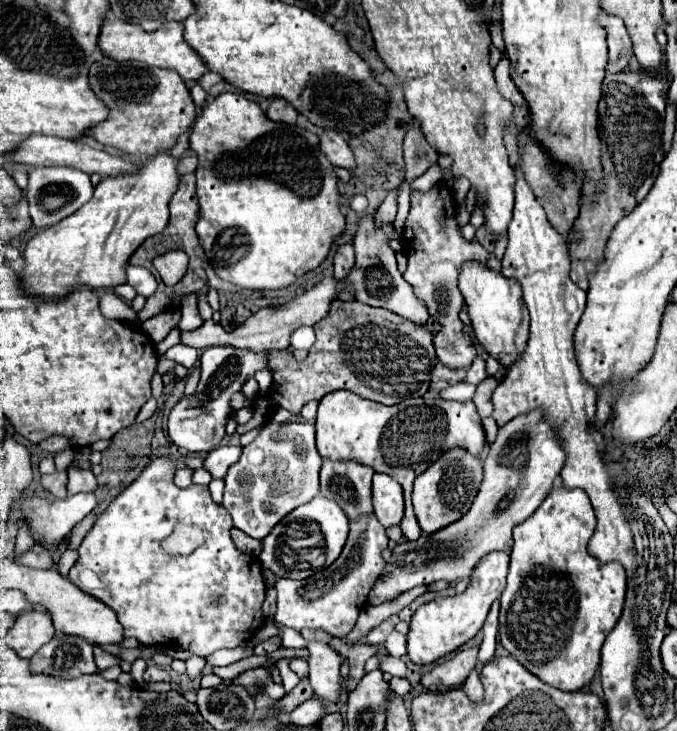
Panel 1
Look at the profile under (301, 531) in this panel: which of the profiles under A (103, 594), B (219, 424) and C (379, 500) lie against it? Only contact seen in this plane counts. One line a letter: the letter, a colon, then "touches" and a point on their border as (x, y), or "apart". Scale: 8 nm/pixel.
A: touches (260, 562)
B: apart
C: apart

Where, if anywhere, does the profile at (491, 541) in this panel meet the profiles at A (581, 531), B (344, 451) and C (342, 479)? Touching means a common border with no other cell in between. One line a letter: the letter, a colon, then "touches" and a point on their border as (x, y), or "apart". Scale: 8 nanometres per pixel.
A: touches (528, 517)
B: touches (413, 540)
C: touches (374, 583)

